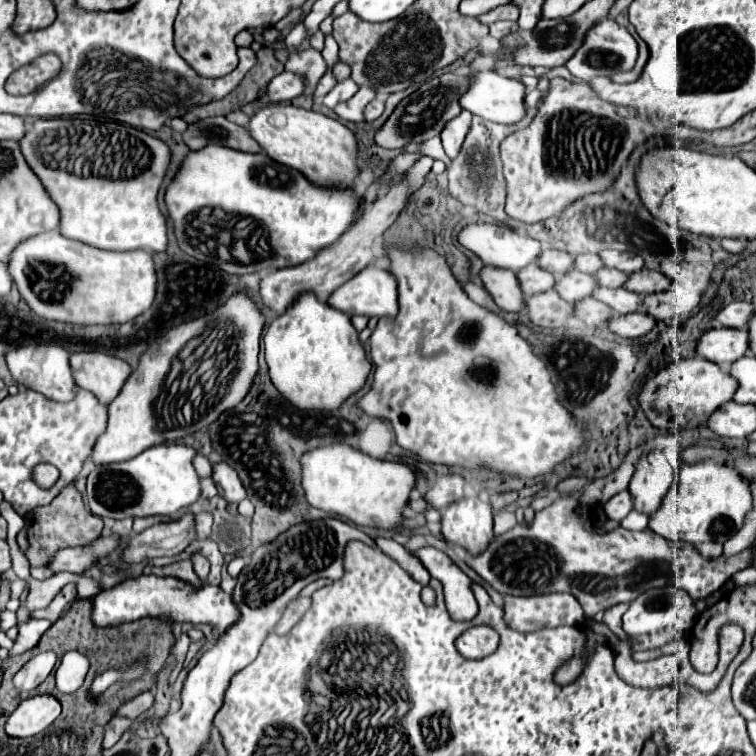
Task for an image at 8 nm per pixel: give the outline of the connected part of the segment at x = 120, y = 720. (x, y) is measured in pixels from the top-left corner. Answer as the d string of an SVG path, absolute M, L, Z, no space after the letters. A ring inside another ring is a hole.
M114 717L114 719L110 719L110 721L106 723L106 727L104 727L102 747L104 747L104 749L106 749L106 747L112 747L112 745L122 737L122 733L124 733L128 727L130 727L130 719L126 719L126 717Z

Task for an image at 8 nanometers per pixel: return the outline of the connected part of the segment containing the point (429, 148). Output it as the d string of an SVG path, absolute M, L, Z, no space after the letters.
M439 136L429 139L425 143L419 145L417 148L412 147L412 145L408 145L406 148L406 151L408 152L416 150L419 150L423 156L430 156L434 160L443 161L447 166L451 163L451 160L447 157L447 155L444 152Z

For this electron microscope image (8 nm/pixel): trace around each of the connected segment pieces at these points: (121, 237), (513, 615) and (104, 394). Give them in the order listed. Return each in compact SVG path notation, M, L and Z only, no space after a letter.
M38 119L34 123L32 131L28 131L24 135L24 139L20 141L20 147L22 147L22 153L26 155L26 161L36 171L36 175L44 183L46 191L50 193L52 201L60 209L60 215L62 215L60 231L62 231L62 235L66 235L70 239L76 239L76 241L82 241L82 243L86 243L90 247L96 247L96 249L106 249L106 251L146 249L146 251L160 253L160 251L166 251L168 249L168 225L166 225L166 219L164 219L164 215L160 213L160 207L158 207L158 191L160 191L162 181L164 181L166 173L168 173L170 155L172 155L170 153L170 147L164 141L160 141L160 139L156 139L152 135L144 135L144 131L140 131L140 129L134 129L134 127L122 125L122 123L114 123L114 121L102 123L102 121L94 121L94 119Z
M548 593L530 597L504 597L506 621L516 631L556 627L584 621L582 605L570 593Z
M100 351L72 353L70 365L76 383L82 389L92 391L102 405L110 405L110 401L118 397L132 373L132 367L126 361Z

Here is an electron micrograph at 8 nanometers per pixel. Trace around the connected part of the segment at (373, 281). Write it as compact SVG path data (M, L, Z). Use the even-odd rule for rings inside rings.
M378 267L362 269L350 283L330 295L328 303L348 315L394 317L398 313L398 283L390 271Z

